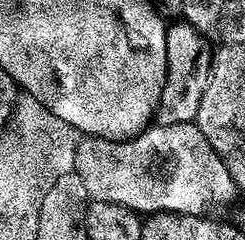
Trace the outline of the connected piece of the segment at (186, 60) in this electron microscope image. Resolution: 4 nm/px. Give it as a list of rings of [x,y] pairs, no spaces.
[[[175,20],[168,25],[165,32],[167,71],[154,116],[158,125],[172,126],[195,121],[197,108],[201,108],[201,96],[205,96],[205,84],[209,84],[212,57],[212,43],[203,37],[196,26],[189,25],[186,20]]]

